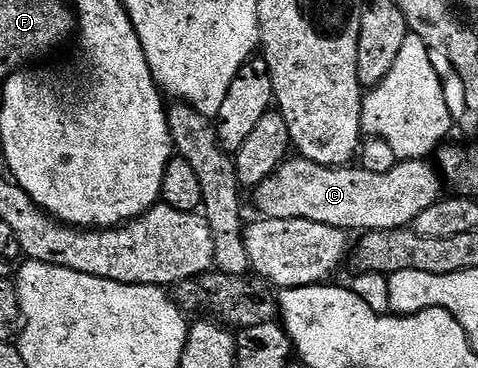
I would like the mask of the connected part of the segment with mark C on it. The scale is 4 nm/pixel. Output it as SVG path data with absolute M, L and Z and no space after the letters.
M293 156L282 162L276 174L263 185L256 187L257 206L266 218L306 218L315 220L315 224L331 224L346 232L404 230L412 227L419 212L427 212L427 208L442 197L442 179L429 164L425 160L401 160L389 172L375 175L362 168L320 166L306 158Z

